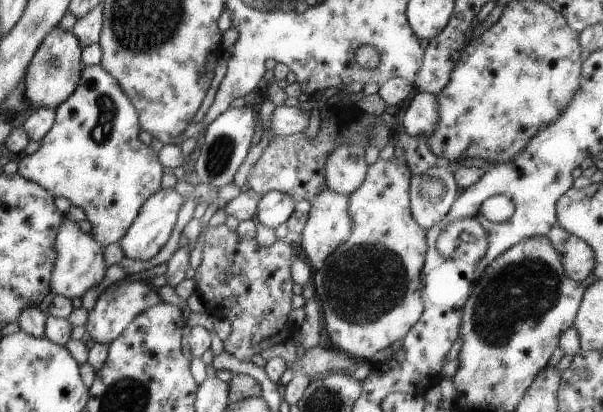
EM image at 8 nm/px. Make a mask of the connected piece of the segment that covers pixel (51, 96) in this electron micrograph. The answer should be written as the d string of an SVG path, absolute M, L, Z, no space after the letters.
M57 26L44 37L44 40L40 43L40 47L38 47L32 62L28 65L27 71L25 72L25 97L34 109L43 106L56 109L65 101L65 98L70 96L76 90L84 67L81 59L82 53L83 48L80 46L80 39L74 32L64 31L64 29L60 29L60 27Z

